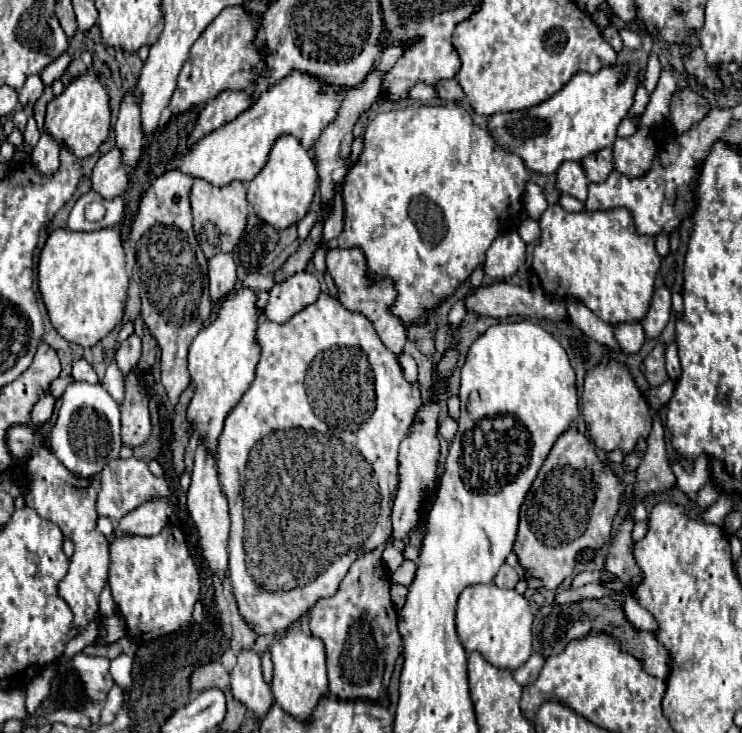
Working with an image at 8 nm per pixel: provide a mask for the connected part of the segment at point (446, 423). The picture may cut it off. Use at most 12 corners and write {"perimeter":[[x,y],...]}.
{"perimeter":[[450,417],[440,423],[440,433],[448,443],[456,435],[456,421]]}

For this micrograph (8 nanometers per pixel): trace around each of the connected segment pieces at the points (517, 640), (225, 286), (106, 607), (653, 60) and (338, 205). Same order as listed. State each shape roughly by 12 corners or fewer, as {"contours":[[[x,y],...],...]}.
{"contours":[[[472,585],[456,607],[466,653],[500,669],[532,655],[532,611],[514,589]],[[230,253],[210,259],[210,301],[218,303],[236,283]],[[108,585],[102,589],[98,605],[106,615],[118,615]],[[650,53],[646,65],[648,93],[654,91],[660,77],[660,59]],[[342,193],[334,197],[334,213],[324,223],[324,243],[344,229]]]}

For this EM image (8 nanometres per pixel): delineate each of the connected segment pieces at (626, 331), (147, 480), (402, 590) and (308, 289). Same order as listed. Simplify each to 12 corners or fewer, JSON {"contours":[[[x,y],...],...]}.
{"contours":[[[640,321],[612,325],[624,355],[638,353],[646,335]],[[114,459],[100,473],[98,515],[114,521],[168,481],[140,459]],[[392,583],[390,595],[396,609],[402,609],[408,589]],[[308,271],[272,287],[264,315],[284,323],[320,295]]]}

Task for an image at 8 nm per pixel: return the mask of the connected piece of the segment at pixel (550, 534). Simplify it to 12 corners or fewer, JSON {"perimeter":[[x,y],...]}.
{"perimeter":[[572,425],[520,507],[544,589],[610,541],[622,485]]}

